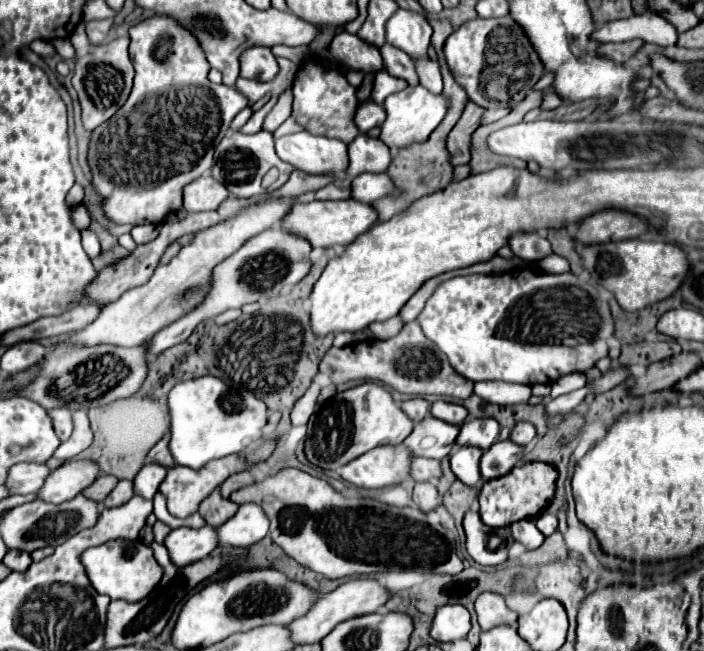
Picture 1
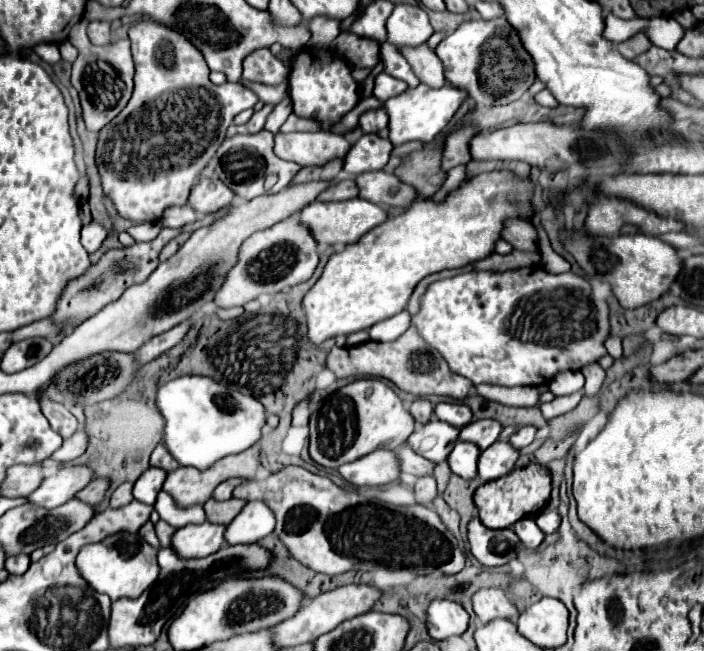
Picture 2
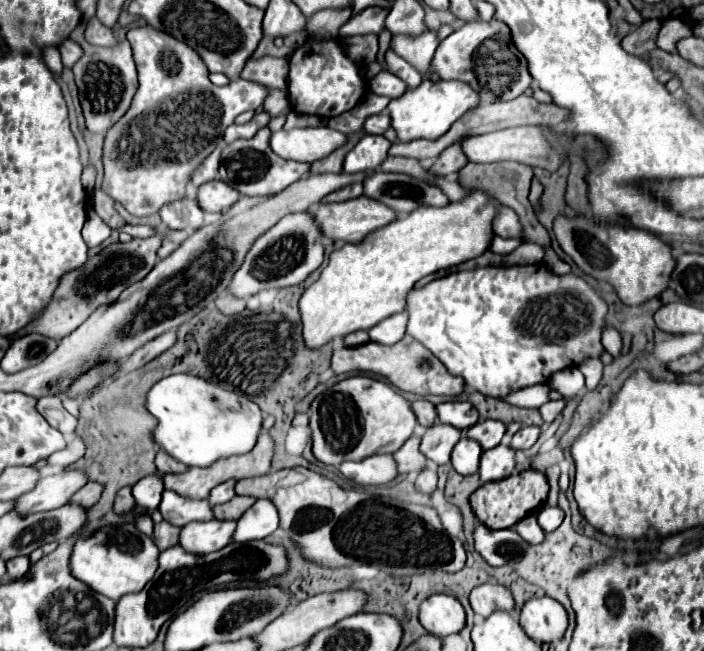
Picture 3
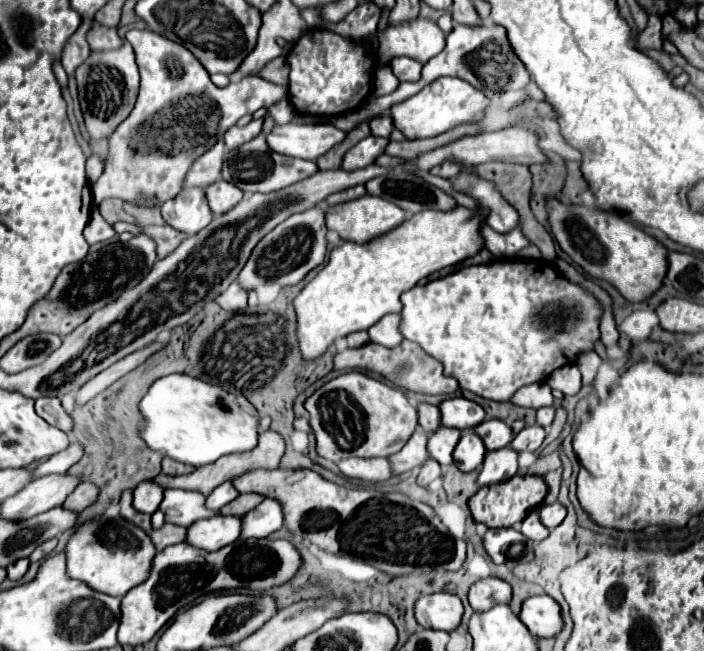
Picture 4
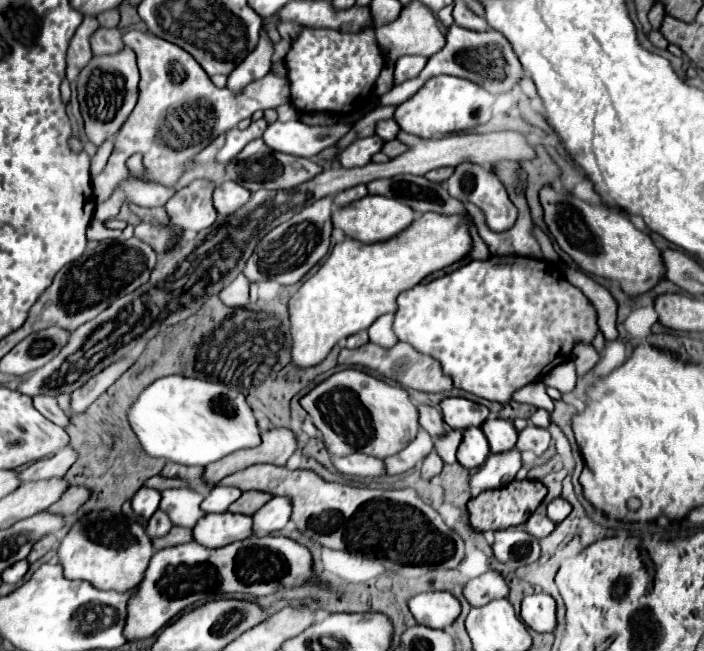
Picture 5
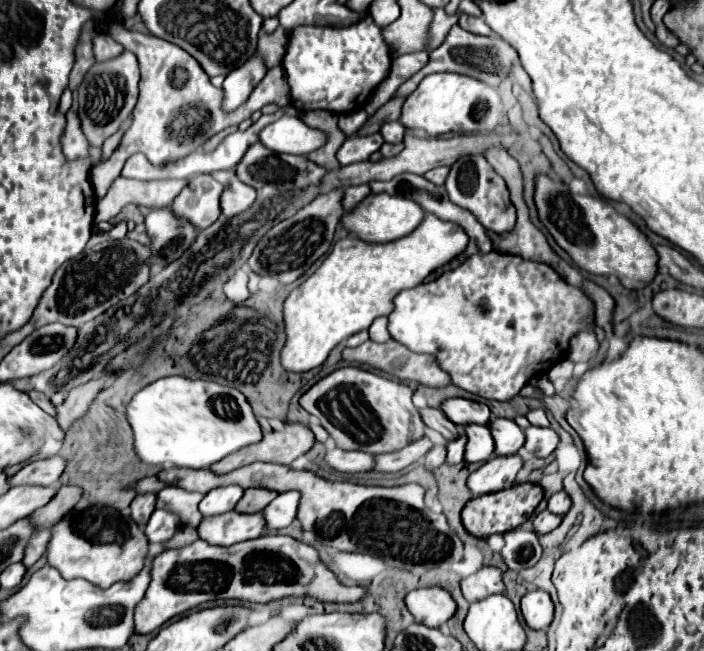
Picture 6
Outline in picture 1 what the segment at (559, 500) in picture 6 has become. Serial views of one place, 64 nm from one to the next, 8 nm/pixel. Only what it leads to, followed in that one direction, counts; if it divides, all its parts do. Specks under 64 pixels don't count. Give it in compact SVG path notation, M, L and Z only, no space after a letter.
M542 512L542 514L536 518L536 526L538 526L538 530L540 530L544 536L550 536L552 532L556 532L558 520L556 520L556 516L552 516L552 514L548 514L548 512Z

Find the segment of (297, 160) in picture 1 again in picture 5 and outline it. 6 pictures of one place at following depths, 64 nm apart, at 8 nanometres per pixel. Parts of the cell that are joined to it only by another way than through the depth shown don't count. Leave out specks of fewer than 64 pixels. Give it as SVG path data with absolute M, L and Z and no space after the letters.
M290 120L270 124L262 138L276 152L314 158L322 150L336 144L348 130L350 126L342 122L332 126L308 126L300 120Z

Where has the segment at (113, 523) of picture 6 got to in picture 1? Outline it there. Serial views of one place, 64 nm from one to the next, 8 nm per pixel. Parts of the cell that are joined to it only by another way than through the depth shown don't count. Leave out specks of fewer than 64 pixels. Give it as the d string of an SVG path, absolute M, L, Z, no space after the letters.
M112 540L102 546L88 548L82 554L82 564L86 566L88 578L98 594L106 594L112 600L128 600L136 602L142 600L156 588L156 582L164 574L160 564L156 562L152 550L142 540Z

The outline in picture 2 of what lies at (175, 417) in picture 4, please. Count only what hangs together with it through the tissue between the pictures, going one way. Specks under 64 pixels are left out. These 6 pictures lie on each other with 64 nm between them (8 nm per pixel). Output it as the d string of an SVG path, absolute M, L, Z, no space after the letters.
M182 376L164 384L158 390L156 404L166 420L166 448L180 466L192 466L198 470L206 470L216 460L250 448L260 440L260 430L266 424L266 410L260 400L230 390L206 376Z

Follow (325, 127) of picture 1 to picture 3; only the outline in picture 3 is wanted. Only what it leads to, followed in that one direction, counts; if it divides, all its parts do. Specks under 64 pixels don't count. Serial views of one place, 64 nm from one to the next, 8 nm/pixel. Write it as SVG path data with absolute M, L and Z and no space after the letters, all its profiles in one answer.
M310 38L302 48L290 56L288 96L292 110L298 114L316 114L322 118L334 118L354 108L364 96L364 80L358 74L358 64L344 54L336 40Z

